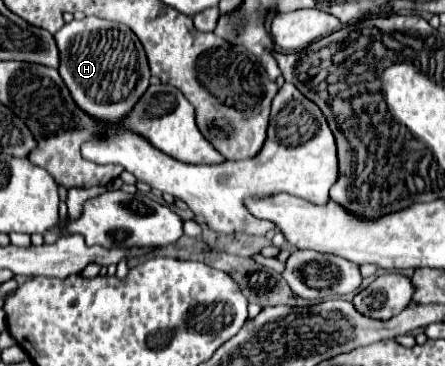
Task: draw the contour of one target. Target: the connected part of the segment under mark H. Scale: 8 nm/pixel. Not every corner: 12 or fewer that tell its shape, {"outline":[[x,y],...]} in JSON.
{"outline":[[85,17],[55,35],[89,115],[117,121],[149,87],[141,41]]}

